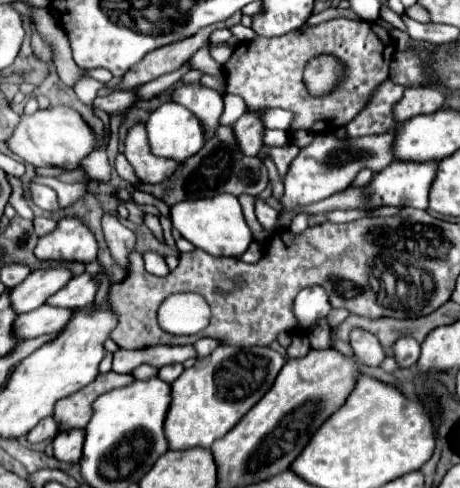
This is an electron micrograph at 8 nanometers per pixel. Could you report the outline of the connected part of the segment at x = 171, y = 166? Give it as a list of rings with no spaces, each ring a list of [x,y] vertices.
[[[144,124],[132,126],[128,130],[128,136],[124,140],[124,156],[134,166],[138,178],[144,179],[141,181],[143,184],[160,183],[172,176],[178,168],[176,160],[166,160],[150,152]]]

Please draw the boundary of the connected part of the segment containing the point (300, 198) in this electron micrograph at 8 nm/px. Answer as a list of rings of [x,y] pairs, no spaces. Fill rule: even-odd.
[[[330,132],[316,134],[312,144],[302,148],[300,154],[292,160],[288,174],[284,176],[284,194],[280,198],[282,212],[306,208],[314,202],[320,202],[320,200],[340,192],[356,178],[356,174],[362,168],[370,168],[372,172],[384,170],[392,162],[390,146],[392,146],[392,132],[380,134],[380,136],[350,138],[348,142],[336,138]]]

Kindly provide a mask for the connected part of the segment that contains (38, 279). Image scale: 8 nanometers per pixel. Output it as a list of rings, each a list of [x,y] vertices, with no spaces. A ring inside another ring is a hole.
[[[46,268],[46,270],[34,270],[22,284],[18,284],[14,290],[10,290],[10,304],[16,314],[24,314],[30,310],[40,308],[48,296],[58,292],[66,282],[72,278],[72,274],[66,268]]]

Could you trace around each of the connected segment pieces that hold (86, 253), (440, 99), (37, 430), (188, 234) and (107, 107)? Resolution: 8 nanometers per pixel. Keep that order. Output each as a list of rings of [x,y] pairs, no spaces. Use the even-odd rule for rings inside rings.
[[[62,218],[54,232],[42,236],[34,250],[38,260],[58,262],[94,262],[96,260],[94,234],[76,218]]]
[[[406,88],[402,100],[394,106],[396,122],[408,120],[416,114],[430,114],[444,106],[444,92],[440,88]]]
[[[46,416],[46,420],[40,420],[30,432],[28,432],[28,440],[34,442],[44,442],[44,440],[52,440],[60,430],[60,424],[54,422],[52,416]]]
[[[236,196],[182,200],[170,208],[170,220],[188,242],[212,256],[240,256],[252,242],[252,232],[242,216],[242,208]]]
[[[112,92],[110,96],[104,98],[96,98],[94,106],[104,110],[106,114],[114,114],[118,110],[128,110],[130,106],[134,106],[134,94],[132,92]]]

